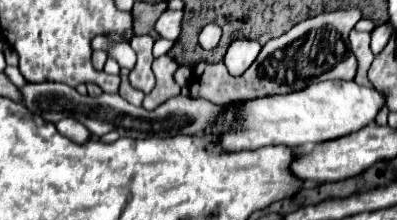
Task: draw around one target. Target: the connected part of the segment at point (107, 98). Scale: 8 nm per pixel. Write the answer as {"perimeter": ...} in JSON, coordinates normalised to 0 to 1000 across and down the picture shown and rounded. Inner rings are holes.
{"perimeter":[[[71,377],[55,395],[60,477],[111,532],[126,559],[146,559],[161,532],[191,532],[207,550],[237,614],[257,623],[272,595],[297,595],[307,623],[438,623],[438,614],[499,614],[509,605],[559,505],[559,486],[529,477],[529,459],[509,450],[474,450],[463,432],[448,432],[438,450],[423,450],[388,505],[368,505],[358,486],[338,486],[322,459],[312,459],[302,432],[202,432],[186,395],[161,377]]]}

